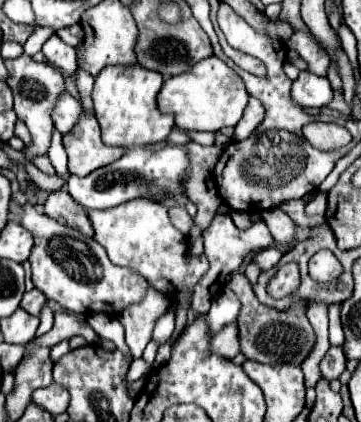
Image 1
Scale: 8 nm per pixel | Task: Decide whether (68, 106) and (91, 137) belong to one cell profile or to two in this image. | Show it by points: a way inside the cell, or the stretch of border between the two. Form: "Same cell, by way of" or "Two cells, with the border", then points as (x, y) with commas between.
Two cells, with the border (62, 136), (68, 135), (75, 128), (75, 125), (77, 125), (79, 119), (82, 117), (82, 114), (85, 112)

